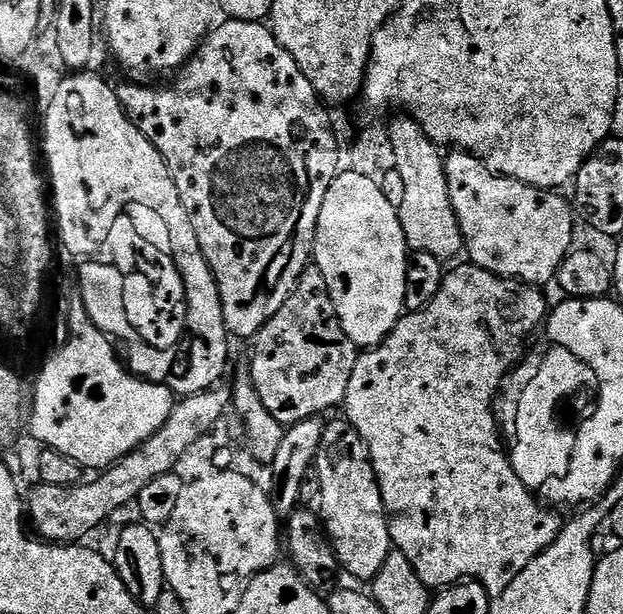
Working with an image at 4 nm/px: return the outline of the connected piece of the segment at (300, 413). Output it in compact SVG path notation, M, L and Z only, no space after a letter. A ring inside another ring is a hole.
M309 267L301 275L299 286L289 295L285 307L277 313L253 338L255 354L251 357L249 376L255 384L257 395L261 395L261 403L284 427L301 423L310 417L326 414L326 409L334 405L342 406L347 400L349 379L353 375L353 367L357 356L357 346L345 335L341 323L335 320L333 299L329 295L329 287L325 287L325 275L314 267Z

